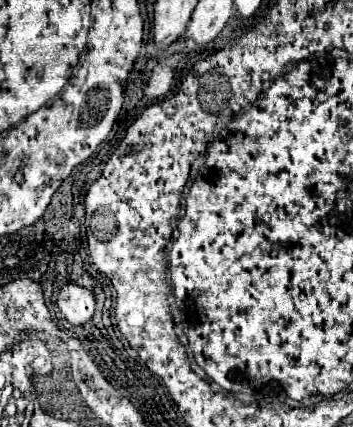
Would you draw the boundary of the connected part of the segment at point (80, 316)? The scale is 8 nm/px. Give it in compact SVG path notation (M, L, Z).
M64 284L60 288L56 304L58 304L62 316L70 324L84 324L84 322L92 320L96 300L94 300L94 294L86 288L82 288L78 284Z

